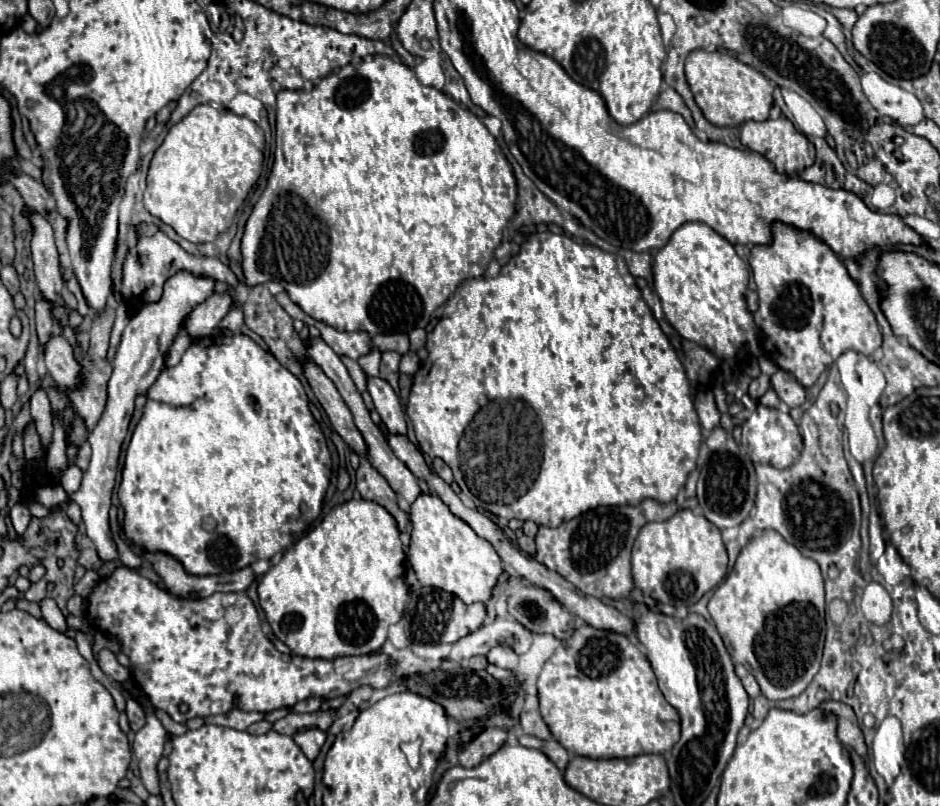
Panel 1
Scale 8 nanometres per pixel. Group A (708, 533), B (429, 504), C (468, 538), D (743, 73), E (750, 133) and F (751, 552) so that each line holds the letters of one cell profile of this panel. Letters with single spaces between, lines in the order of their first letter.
A
B C
D
E
F

